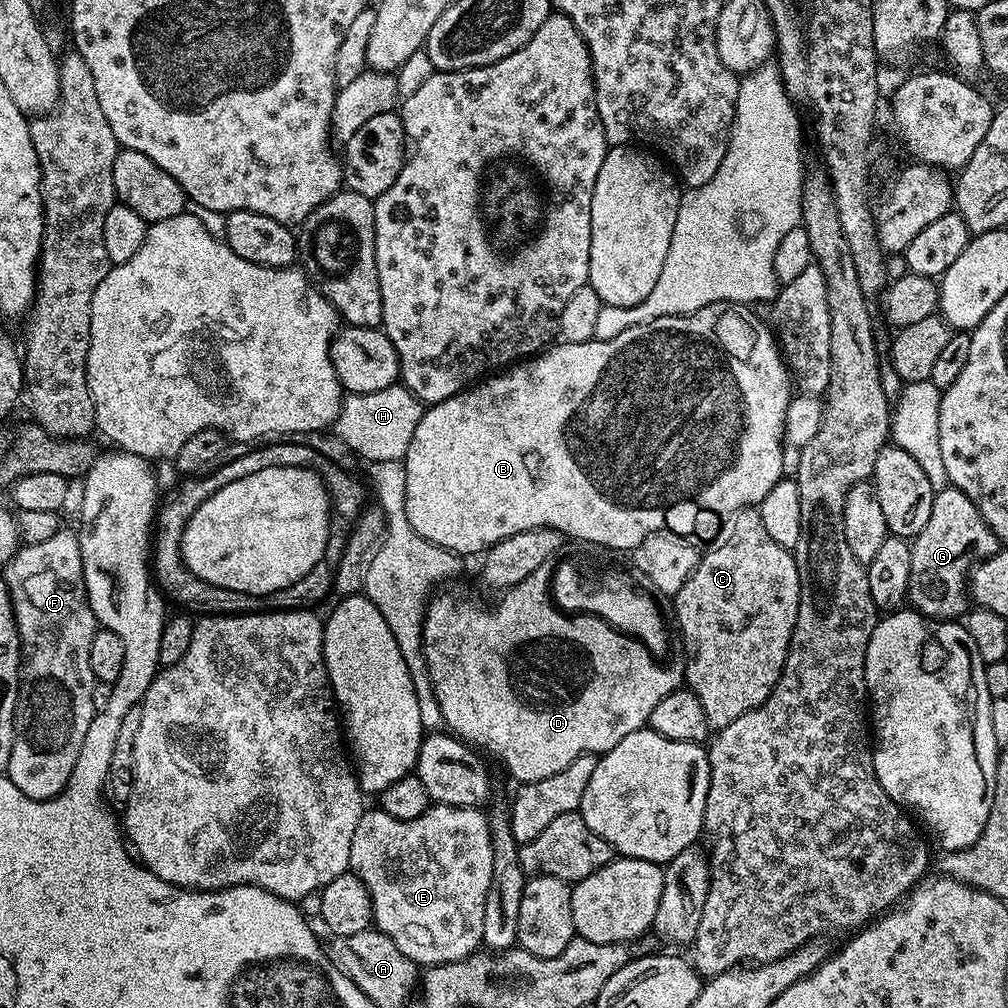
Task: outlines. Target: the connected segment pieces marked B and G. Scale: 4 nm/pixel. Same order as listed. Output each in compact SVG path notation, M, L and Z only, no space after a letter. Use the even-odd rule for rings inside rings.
M723 300L685 316L663 316L630 326L630 330L622 330L618 338L577 344L560 342L481 379L442 402L425 407L403 458L406 470L404 505L410 526L414 526L422 538L457 554L483 554L510 534L522 534L522 530L535 528L553 528L573 541L600 544L624 554L637 548L652 532L673 532L689 538L708 536L723 526L724 520L720 516L732 518L743 508L759 506L762 498L766 498L770 489L785 475L784 423L788 404L794 397L794 384L771 327L752 312L755 311L749 305ZM700 508L716 516L696 516Z
M951 486L936 493L926 526L922 526L917 536L911 537L910 543L907 603L923 616L953 622L959 621L970 608L969 573L981 560L990 558L1002 548L999 538L986 526L978 506L974 506L962 490Z

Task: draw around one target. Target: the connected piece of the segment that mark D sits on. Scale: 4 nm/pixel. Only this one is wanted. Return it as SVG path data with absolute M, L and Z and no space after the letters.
M558 550L554 558L546 558L546 562L542 562L542 566L538 566L538 570L530 574L530 578L518 582L518 586L508 589L499 597L500 605L493 612L479 612L468 600L455 600L452 596L440 596L441 594L433 595L428 602L428 609L424 611L424 657L430 682L434 686L434 698L438 698L438 706L442 706L445 725L469 745L477 749L485 748L490 755L497 756L501 766L520 784L542 782L542 778L550 778L550 774L558 774L566 770L566 766L570 766L570 762L574 762L574 758L579 756L609 752L611 748L618 746L618 742L622 742L622 738L626 738L626 734L634 734L639 728L645 727L650 713L654 711L654 706L658 706L658 702L662 702L666 694L670 694L685 683L684 668L660 664L650 644L640 634L636 634L636 630L612 626L606 620L602 620L600 615L590 614L590 610L586 608L564 606L558 600L558 596L552 594L556 592L554 562L558 566L560 558L562 558L562 550Z

